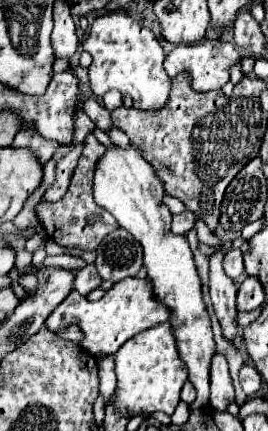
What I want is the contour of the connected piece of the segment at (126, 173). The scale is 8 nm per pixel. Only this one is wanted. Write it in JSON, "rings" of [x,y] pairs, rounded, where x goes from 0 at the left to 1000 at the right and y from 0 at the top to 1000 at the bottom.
{"rings":[[[414,336],[362,374],[347,457],[369,480],[414,490],[437,517],[534,568],[534,619],[549,624],[549,643],[571,652],[578,689],[646,722],[638,754],[653,768],[668,828],[698,847],[705,884],[735,903],[735,926],[713,937],[713,954],[757,944],[780,930],[780,856],[802,824],[802,791],[787,745],[750,694],[750,652],[728,629],[698,550],[660,550],[638,541],[638,494],[608,471],[608,420],[586,411],[578,387],[534,369],[534,350],[511,336]]]}

